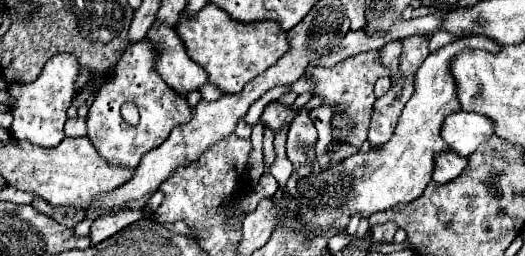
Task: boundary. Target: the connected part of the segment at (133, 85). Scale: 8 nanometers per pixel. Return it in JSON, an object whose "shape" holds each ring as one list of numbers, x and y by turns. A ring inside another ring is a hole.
{"shape":[[141,40,137,44,131,44,129,50,125,50,121,60,117,62,113,78,103,82,95,102,89,108,87,114,89,140,93,142,97,152,113,166,135,168,149,150,161,146,167,140,173,126,185,124,191,118,191,106,187,104,187,100,181,98,175,90,171,90,163,82,163,78,155,72,153,62,155,48,149,42],[125,102,133,102,139,108,141,122,137,126,129,126,123,122,119,106]]}

